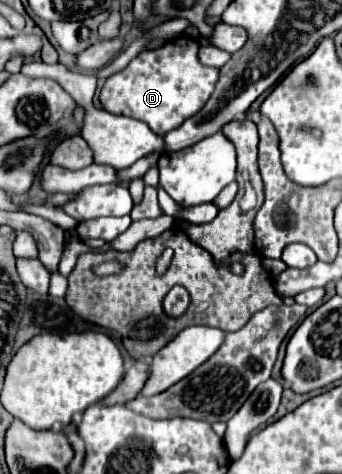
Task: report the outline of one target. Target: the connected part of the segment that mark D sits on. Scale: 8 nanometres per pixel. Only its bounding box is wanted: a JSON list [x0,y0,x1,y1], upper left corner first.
[100,34,218,136]

